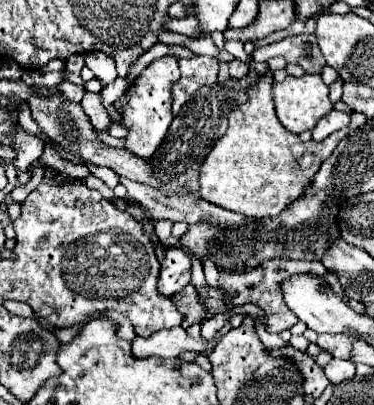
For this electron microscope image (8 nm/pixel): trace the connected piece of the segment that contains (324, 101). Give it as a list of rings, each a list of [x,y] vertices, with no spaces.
[[[287,75],[285,81],[273,85],[273,99],[281,125],[291,133],[313,129],[333,109],[329,89],[321,75]]]

